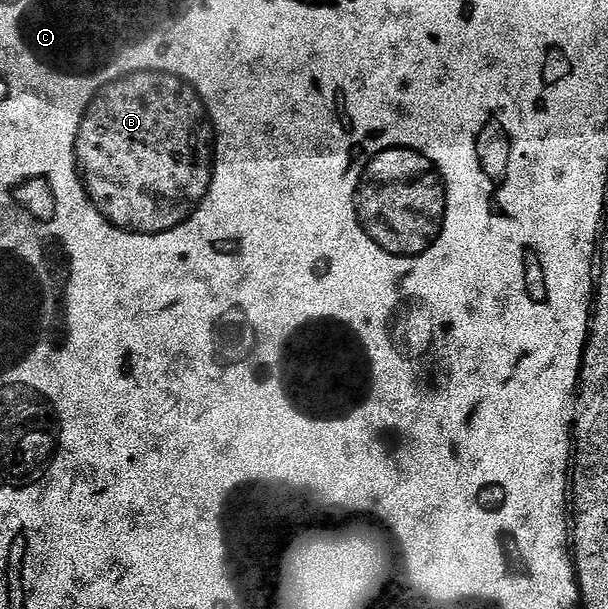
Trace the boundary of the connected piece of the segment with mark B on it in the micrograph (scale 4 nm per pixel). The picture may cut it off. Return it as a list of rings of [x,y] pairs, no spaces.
[[[140,66],[115,75],[115,80],[101,82],[86,100],[76,119],[75,187],[92,211],[108,216],[124,236],[162,238],[163,232],[183,232],[187,223],[198,218],[199,211],[215,192],[219,150],[223,135],[219,120],[205,103],[199,81],[189,82],[186,74],[161,66]]]

